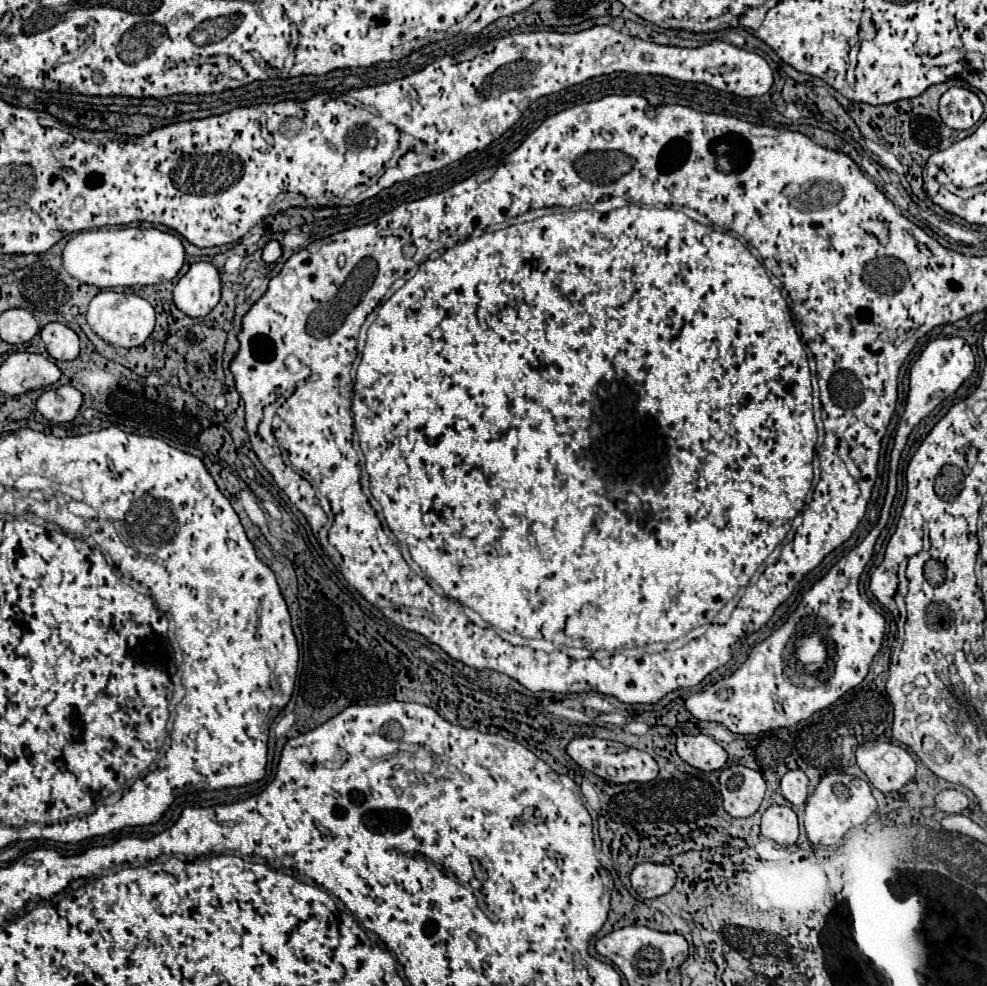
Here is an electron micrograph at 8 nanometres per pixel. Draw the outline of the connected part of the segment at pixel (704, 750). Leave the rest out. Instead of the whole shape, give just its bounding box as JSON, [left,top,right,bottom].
[677,735,725,771]

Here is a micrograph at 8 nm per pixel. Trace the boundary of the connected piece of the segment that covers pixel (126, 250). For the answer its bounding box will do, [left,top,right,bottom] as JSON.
[63,225,185,289]

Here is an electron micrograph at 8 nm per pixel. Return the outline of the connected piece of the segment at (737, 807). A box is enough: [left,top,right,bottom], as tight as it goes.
[719,765,765,817]

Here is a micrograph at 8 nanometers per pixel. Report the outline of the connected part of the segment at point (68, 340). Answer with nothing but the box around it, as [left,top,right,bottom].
[41,323,79,361]

